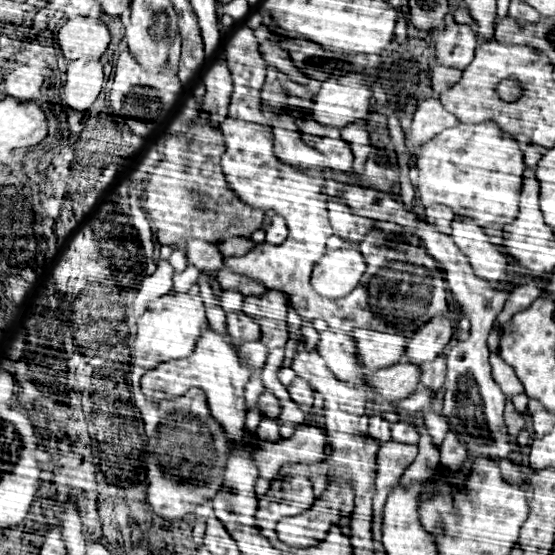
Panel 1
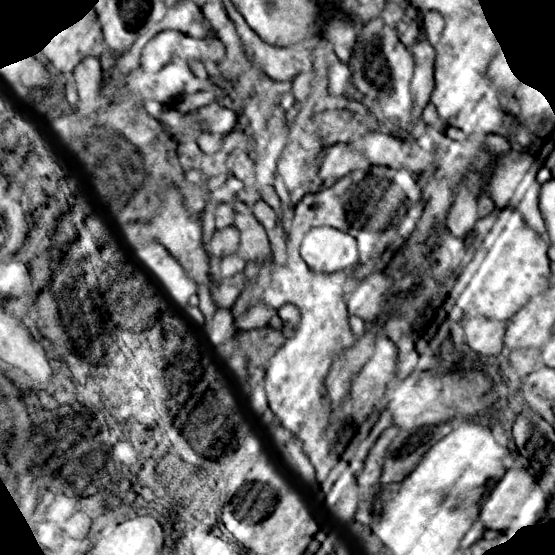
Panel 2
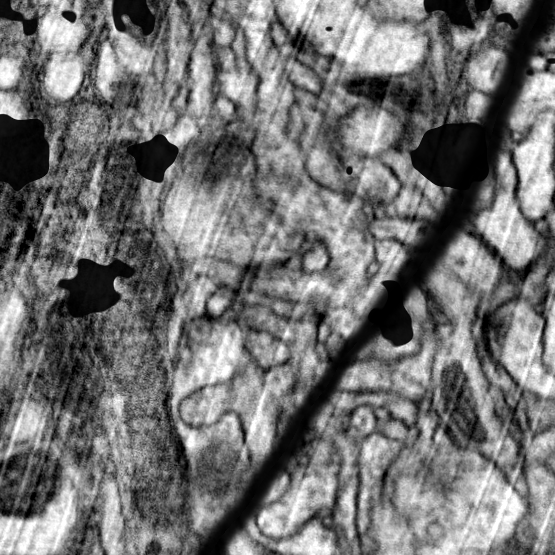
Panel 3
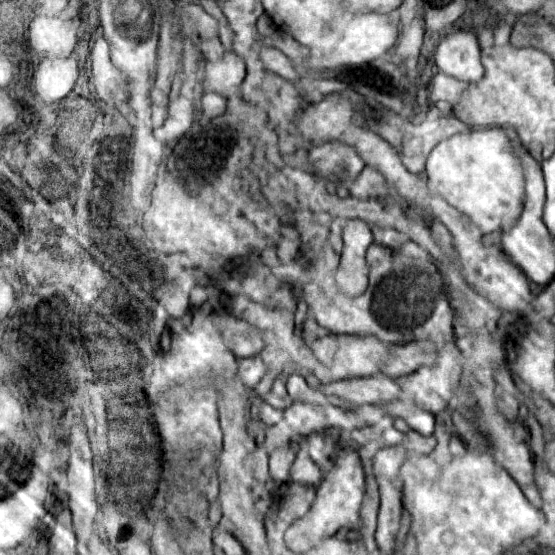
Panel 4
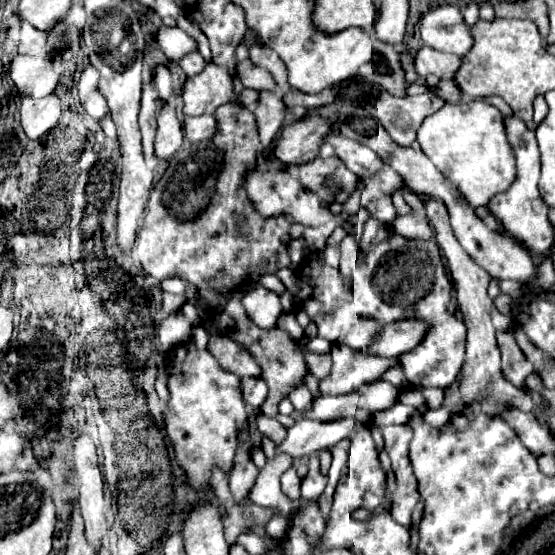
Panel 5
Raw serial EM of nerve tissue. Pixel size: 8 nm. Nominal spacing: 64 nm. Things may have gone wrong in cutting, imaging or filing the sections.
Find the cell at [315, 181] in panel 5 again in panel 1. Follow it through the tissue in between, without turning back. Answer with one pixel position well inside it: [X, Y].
[329, 142]

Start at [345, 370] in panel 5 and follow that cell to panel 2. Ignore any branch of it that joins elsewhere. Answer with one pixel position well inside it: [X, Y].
[338, 159]

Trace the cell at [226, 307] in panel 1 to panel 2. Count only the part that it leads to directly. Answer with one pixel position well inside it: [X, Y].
[231, 264]

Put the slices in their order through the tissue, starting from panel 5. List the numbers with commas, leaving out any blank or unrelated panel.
5, 4, 3, 1, 2

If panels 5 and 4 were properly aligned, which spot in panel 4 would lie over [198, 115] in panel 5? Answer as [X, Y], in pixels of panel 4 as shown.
[210, 93]

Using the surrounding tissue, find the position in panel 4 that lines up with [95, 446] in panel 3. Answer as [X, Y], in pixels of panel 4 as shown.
[74, 434]

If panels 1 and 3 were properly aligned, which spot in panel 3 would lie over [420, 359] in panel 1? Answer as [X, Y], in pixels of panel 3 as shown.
[404, 350]

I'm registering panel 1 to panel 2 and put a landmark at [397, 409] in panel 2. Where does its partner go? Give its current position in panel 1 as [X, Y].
[329, 100]

